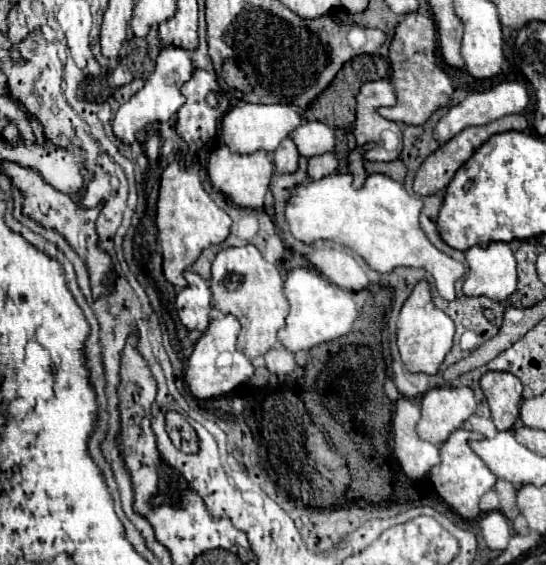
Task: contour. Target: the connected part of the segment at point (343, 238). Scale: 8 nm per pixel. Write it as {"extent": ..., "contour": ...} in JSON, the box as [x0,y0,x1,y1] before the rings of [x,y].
{"extent":[286,173,464,301],"contour":[[[332,173],[318,181],[302,183],[294,189],[290,199],[286,201],[286,221],[290,225],[292,235],[298,241],[302,241],[306,245],[316,243],[316,241],[340,243],[344,247],[350,247],[354,253],[358,253],[368,263],[368,267],[378,273],[390,273],[396,267],[422,267],[434,277],[434,283],[440,289],[440,297],[446,301],[452,301],[456,297],[454,283],[456,283],[456,279],[460,279],[464,275],[464,265],[460,261],[448,257],[440,249],[436,249],[430,243],[430,239],[424,235],[424,231],[420,227],[420,219],[418,219],[422,207],[424,207],[422,197],[410,195],[398,181],[394,181],[388,175],[382,175],[382,173],[368,175],[366,183],[360,189],[354,189],[352,177],[348,173],[346,175]]]}

